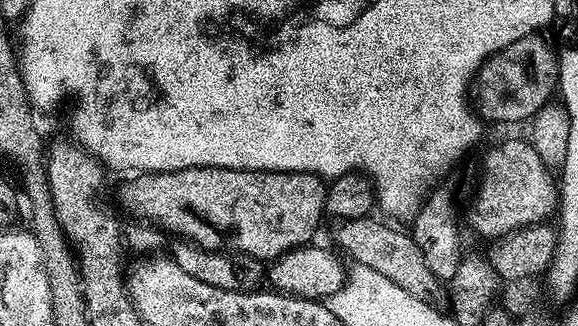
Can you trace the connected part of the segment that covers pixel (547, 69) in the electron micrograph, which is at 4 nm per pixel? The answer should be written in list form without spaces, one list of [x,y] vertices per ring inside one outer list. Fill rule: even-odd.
[[[531,33],[522,42],[510,44],[501,54],[483,61],[477,73],[477,88],[479,84],[479,96],[483,101],[480,102],[478,111],[481,116],[483,111],[484,121],[496,120],[499,124],[515,124],[518,120],[527,122],[535,117],[543,106],[553,100],[559,83],[559,57],[556,49],[551,49],[541,37],[542,35]]]

